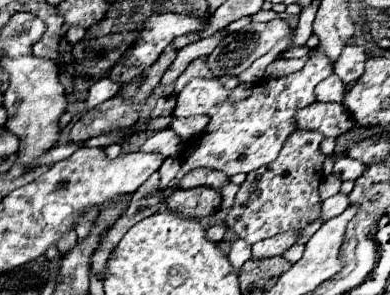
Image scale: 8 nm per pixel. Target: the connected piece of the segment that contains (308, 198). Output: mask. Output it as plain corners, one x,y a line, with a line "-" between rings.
293,131
289,139
285,139
283,149
273,163
247,173
245,183
241,183
239,193
235,195
235,203
225,217
227,229
253,245
259,239
267,239
289,229
299,231
313,223
321,211
317,191
323,179
325,161
325,155
319,151
321,141
323,135
319,131

